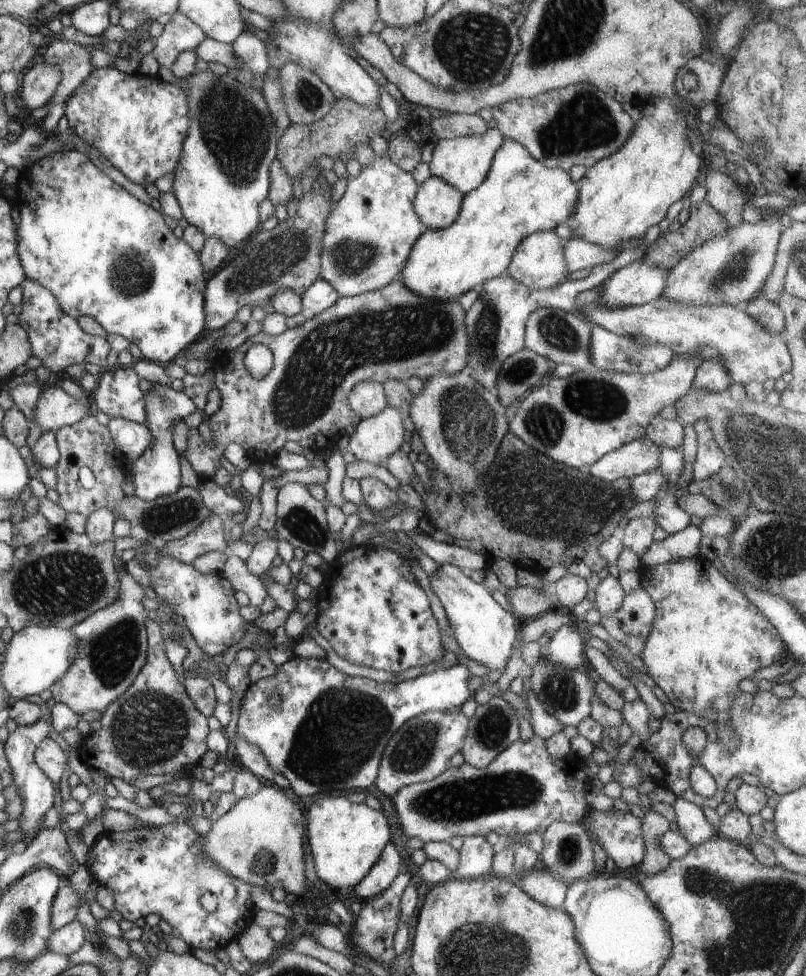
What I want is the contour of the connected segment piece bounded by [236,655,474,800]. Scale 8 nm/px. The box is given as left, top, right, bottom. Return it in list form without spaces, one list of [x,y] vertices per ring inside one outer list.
[[[295,655],[292,659],[278,667],[275,676],[264,677],[263,679],[255,680],[250,683],[246,691],[246,696],[243,698],[236,733],[243,739],[246,739],[246,742],[260,748],[275,773],[280,772],[280,774],[286,776],[286,780],[288,780],[290,789],[292,790],[292,795],[296,800],[310,798],[310,796],[316,796],[316,794],[322,794],[322,792],[334,792],[334,790],[352,790],[352,788],[366,789],[368,786],[375,784],[379,773],[382,753],[386,748],[387,740],[391,737],[391,733],[396,732],[404,722],[419,714],[428,711],[450,711],[452,708],[458,708],[458,706],[462,707],[466,700],[474,698],[472,692],[470,692],[470,686],[468,686],[468,680],[470,680],[471,675],[466,664],[457,663],[450,668],[443,670],[438,669],[431,673],[420,675],[415,679],[400,682],[399,684],[395,682],[378,683],[366,677],[351,677],[350,675],[346,675],[336,669],[327,660],[319,661],[311,657],[307,659]]]

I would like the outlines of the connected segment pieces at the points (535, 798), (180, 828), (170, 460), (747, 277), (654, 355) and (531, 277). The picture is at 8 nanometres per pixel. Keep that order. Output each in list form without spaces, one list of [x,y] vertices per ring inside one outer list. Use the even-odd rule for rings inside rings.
[[[533,735],[530,740],[518,739],[503,750],[485,769],[477,769],[464,763],[460,767],[449,767],[431,781],[414,783],[390,796],[395,804],[403,835],[426,841],[450,841],[455,836],[472,837],[496,832],[500,838],[522,832],[542,834],[553,822],[578,823],[590,810],[586,794],[590,783],[583,777],[580,767],[583,761],[577,758],[555,759],[547,749],[543,738]]]
[[[188,810],[183,813],[180,812],[176,818],[177,820],[174,823],[169,825],[164,825],[161,827],[150,827],[145,824],[144,827],[140,829],[134,829],[133,831],[127,833],[108,833],[103,832],[93,843],[89,849],[89,859],[86,862],[86,867],[88,870],[93,872],[93,876],[98,880],[100,885],[108,886],[112,890],[115,898],[115,909],[122,914],[123,918],[128,920],[128,922],[135,922],[138,918],[144,918],[147,914],[152,912],[160,914],[162,920],[166,920],[170,926],[172,926],[174,933],[182,938],[182,940],[189,946],[191,951],[194,951],[196,948],[202,948],[202,950],[214,950],[218,951],[226,947],[230,940],[238,938],[242,931],[253,923],[253,917],[255,916],[256,908],[252,903],[250,898],[250,893],[252,890],[252,885],[242,882],[237,878],[234,878],[231,874],[225,872],[225,869],[221,869],[213,861],[210,861],[209,858],[204,857],[201,854],[201,842],[203,841],[203,836],[195,833],[190,826],[189,818],[192,811]],[[204,894],[212,894],[216,898],[216,910],[206,910],[204,906],[200,903],[200,898]]]
[[[158,382],[152,383],[152,388],[144,393],[144,400],[147,414],[145,425],[152,433],[153,439],[138,458],[127,461],[127,467],[135,486],[135,495],[143,501],[154,501],[158,497],[173,495],[182,487],[180,456],[174,449],[172,432],[174,432],[174,423],[192,414],[196,410],[196,405],[185,393]]]
[[[764,213],[755,225],[742,222],[740,226],[727,228],[723,235],[696,247],[690,254],[669,270],[660,298],[680,305],[730,305],[743,307],[759,294],[768,276],[772,274],[780,244],[780,235],[786,229],[780,224],[781,215]]]
[[[592,324],[591,339],[589,344],[589,357],[592,368],[616,371],[619,373],[648,374],[658,369],[666,368],[675,354],[668,345],[646,345],[630,337],[623,337],[607,331],[604,327]]]
[[[540,231],[532,233],[519,242],[516,252],[508,265],[508,275],[516,282],[531,289],[548,289],[559,282],[567,280],[569,274],[563,259],[563,241],[556,235],[556,231]]]

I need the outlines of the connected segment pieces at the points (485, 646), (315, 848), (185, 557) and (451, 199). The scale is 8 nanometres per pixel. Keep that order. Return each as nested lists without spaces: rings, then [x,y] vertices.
[[[438,565],[436,574],[429,578],[432,590],[444,607],[454,638],[462,648],[463,654],[485,664],[490,671],[503,671],[510,660],[514,644],[520,638],[521,620],[506,612],[482,583],[458,566]]]
[[[346,797],[316,800],[305,812],[305,830],[316,874],[340,895],[346,888],[352,890],[368,874],[390,842],[390,826],[382,810],[351,803]]]
[[[212,515],[193,533],[184,538],[163,543],[159,547],[164,553],[187,565],[193,563],[197,556],[210,551],[228,552],[222,521],[222,517]]]
[[[431,176],[419,185],[413,207],[427,229],[442,230],[458,218],[463,198],[460,190]]]

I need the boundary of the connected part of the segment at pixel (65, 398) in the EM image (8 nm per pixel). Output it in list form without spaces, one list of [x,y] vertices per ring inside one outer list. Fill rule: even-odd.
[[[57,383],[45,386],[40,393],[33,410],[33,420],[44,433],[54,433],[92,414],[89,408],[88,398],[84,402],[77,402]]]

